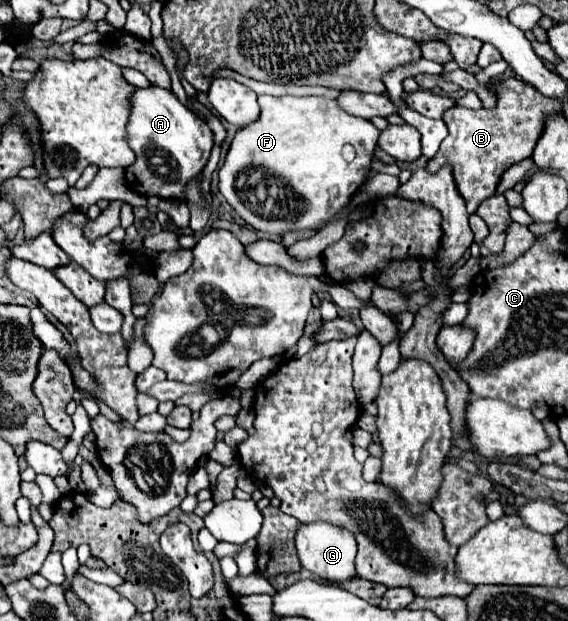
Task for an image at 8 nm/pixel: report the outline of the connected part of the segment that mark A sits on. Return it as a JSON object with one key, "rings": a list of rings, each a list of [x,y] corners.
{"rings":[[[158,85],[144,89],[134,87],[130,97],[126,141],[136,153],[136,161],[124,169],[128,187],[140,195],[156,195],[164,199],[182,199],[184,185],[206,165],[214,145],[210,127],[182,105],[172,89],[162,89]]]}

